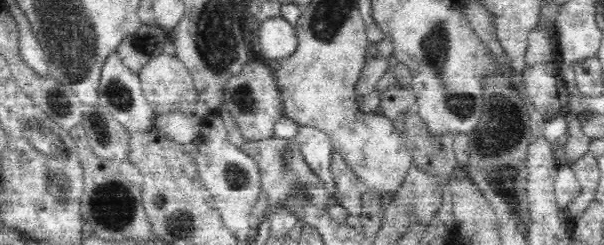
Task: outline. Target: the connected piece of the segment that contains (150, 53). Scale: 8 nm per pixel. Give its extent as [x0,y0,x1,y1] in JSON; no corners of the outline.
[116,24,171,75]

